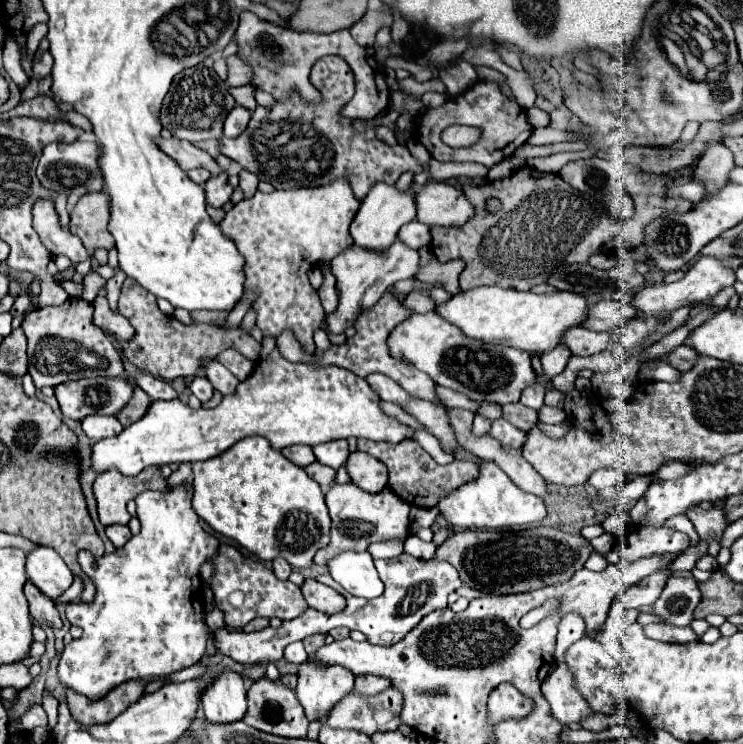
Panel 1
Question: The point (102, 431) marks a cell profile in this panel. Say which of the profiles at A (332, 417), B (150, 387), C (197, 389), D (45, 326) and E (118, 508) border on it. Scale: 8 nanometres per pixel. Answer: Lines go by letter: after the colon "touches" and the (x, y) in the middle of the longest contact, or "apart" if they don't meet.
A: touches (109, 437)
B: apart
C: apart
D: apart
E: apart

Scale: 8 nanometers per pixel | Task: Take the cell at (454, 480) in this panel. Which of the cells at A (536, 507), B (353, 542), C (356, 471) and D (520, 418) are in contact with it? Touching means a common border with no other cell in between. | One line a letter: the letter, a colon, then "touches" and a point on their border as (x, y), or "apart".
A: touches (461, 484)
B: touches (399, 496)
C: touches (379, 461)
D: apart

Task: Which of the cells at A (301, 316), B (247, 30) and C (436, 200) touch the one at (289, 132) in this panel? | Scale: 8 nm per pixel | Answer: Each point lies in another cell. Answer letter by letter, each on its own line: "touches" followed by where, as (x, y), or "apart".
A: touches (324, 185)
B: touches (312, 84)
C: touches (438, 181)

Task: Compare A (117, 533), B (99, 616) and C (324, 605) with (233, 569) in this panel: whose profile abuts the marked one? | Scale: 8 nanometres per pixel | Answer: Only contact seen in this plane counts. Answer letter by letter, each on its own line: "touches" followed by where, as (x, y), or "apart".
A: apart
B: touches (217, 552)
C: touches (304, 598)

